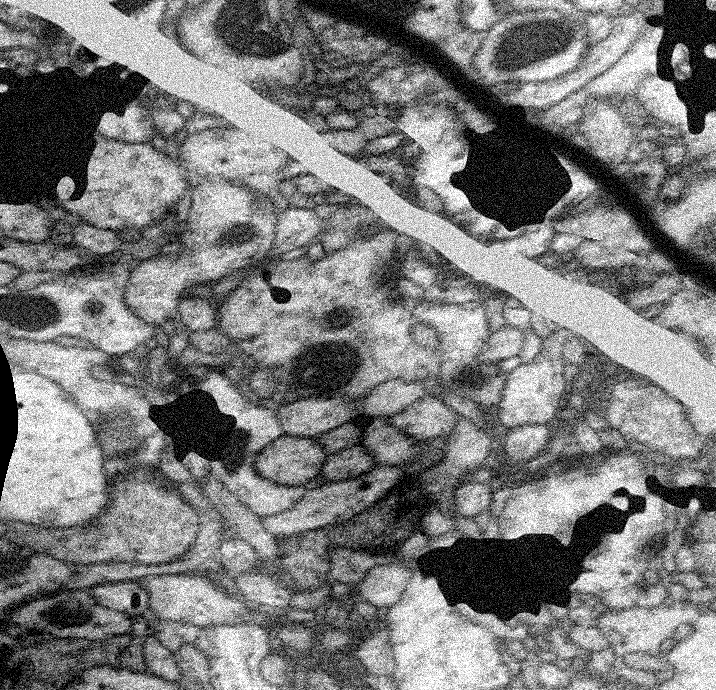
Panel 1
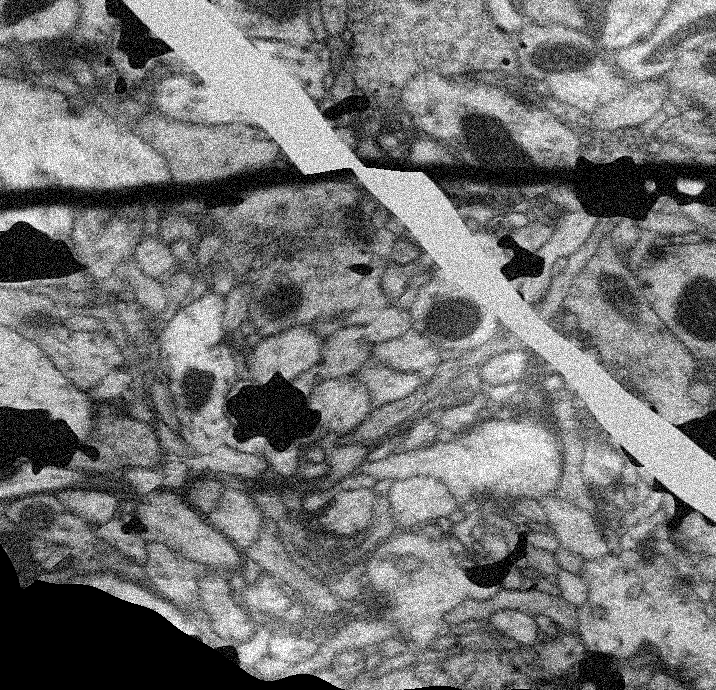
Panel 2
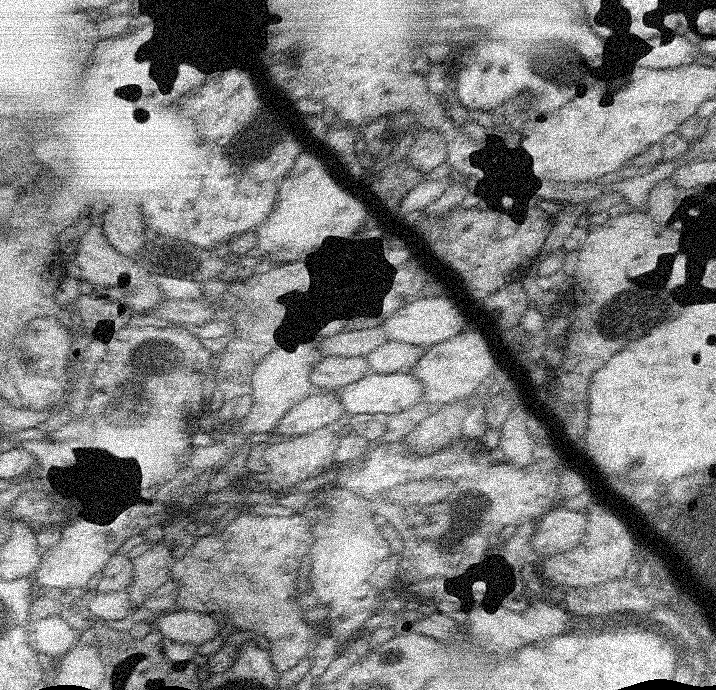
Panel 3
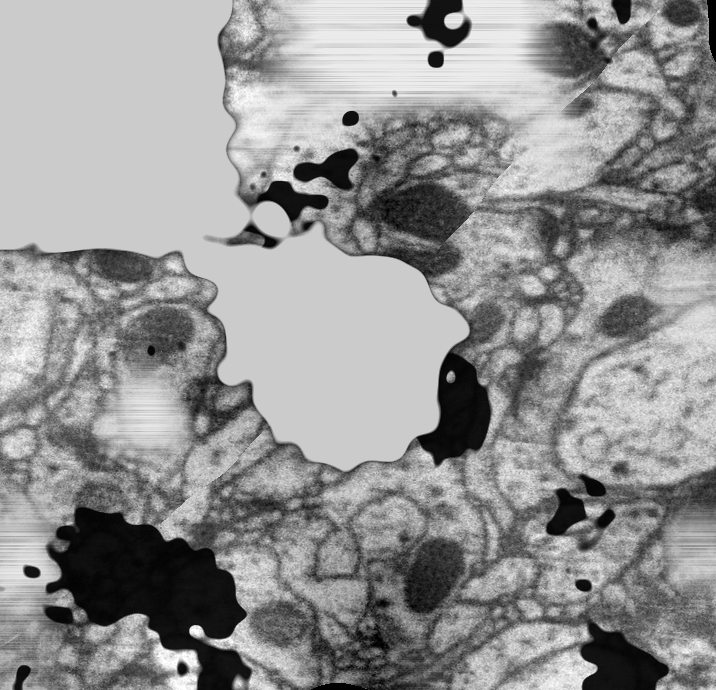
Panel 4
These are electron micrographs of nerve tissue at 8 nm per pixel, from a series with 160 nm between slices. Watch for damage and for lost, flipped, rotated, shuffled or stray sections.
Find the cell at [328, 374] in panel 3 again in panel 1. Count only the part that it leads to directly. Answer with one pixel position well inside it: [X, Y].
[425, 418]

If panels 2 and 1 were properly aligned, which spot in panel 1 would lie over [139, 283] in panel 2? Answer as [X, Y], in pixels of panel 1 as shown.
[180, 338]

